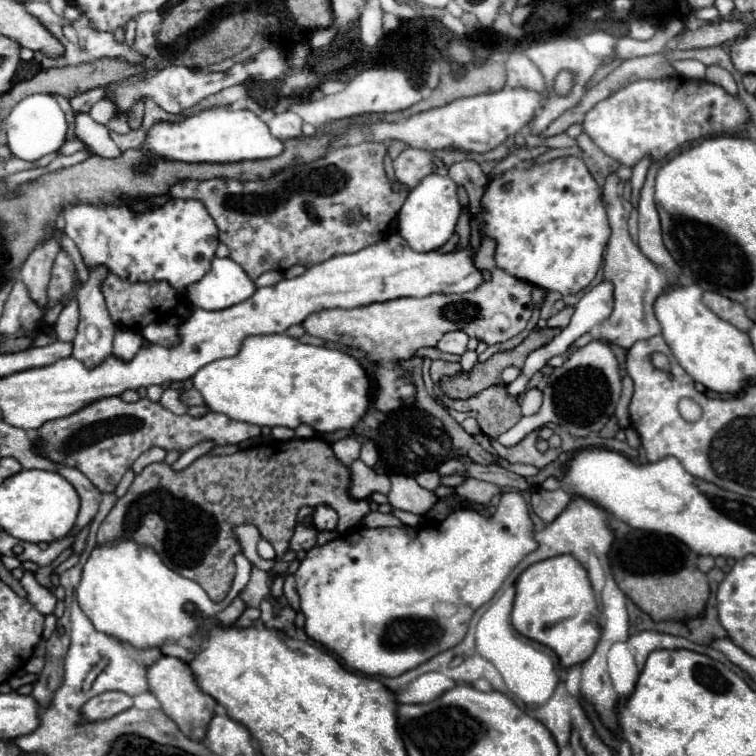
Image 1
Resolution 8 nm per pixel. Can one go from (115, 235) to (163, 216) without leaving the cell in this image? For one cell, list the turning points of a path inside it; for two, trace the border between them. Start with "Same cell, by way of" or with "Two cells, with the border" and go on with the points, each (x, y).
Same cell, by way of (123, 240), (144, 224)

